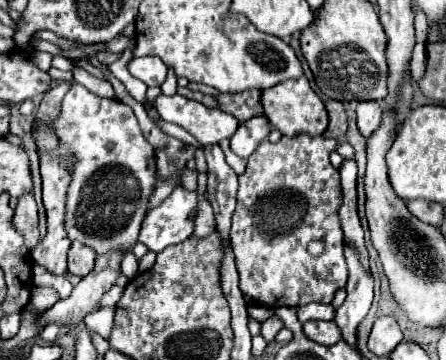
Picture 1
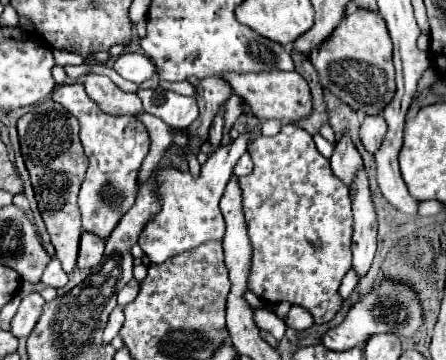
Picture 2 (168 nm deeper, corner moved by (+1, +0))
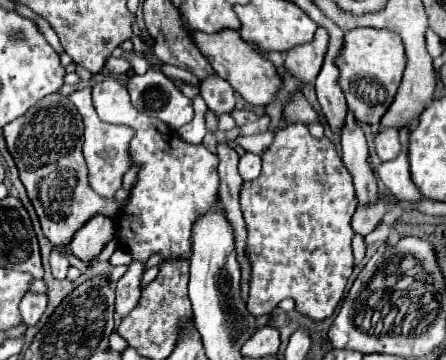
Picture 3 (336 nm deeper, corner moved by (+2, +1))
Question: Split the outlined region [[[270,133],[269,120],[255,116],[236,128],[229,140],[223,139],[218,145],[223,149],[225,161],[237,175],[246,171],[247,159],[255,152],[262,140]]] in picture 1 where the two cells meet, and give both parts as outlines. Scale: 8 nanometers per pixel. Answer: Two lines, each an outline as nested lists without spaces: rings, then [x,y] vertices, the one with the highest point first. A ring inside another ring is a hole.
[[[263,115],[255,116],[236,128],[229,139],[230,149],[240,158],[248,159],[269,133],[269,120]]]
[[[220,140],[218,145],[223,149],[225,161],[229,164],[229,167],[231,167],[237,175],[243,174],[246,171],[247,159],[240,158],[240,156],[237,156],[237,154],[230,149],[229,140]]]

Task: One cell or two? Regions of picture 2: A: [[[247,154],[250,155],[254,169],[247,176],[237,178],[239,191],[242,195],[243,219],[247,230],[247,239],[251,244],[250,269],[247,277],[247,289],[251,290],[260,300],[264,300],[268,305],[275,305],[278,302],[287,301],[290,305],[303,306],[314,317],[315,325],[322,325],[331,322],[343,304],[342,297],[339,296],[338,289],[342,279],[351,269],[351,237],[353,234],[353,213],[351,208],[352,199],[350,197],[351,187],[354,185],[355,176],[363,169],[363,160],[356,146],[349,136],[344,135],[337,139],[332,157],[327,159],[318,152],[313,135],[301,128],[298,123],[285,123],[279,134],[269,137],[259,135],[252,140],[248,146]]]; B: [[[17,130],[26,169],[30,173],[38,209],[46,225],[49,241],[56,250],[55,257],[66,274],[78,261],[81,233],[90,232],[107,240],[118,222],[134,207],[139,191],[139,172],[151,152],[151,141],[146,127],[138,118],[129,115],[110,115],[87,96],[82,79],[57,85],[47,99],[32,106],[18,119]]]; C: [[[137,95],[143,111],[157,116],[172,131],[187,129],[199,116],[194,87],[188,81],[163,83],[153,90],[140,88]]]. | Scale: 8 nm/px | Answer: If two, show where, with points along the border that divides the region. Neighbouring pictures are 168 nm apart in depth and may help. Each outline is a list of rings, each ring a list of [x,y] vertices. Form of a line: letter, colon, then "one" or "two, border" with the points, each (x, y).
A: two, border (329, 158), (331, 171), (349, 188)
B: two, border (50, 95), (77, 120), (79, 140), (88, 160), (76, 197), (83, 231)
C: two, border (161, 86), (178, 93), (194, 97)

